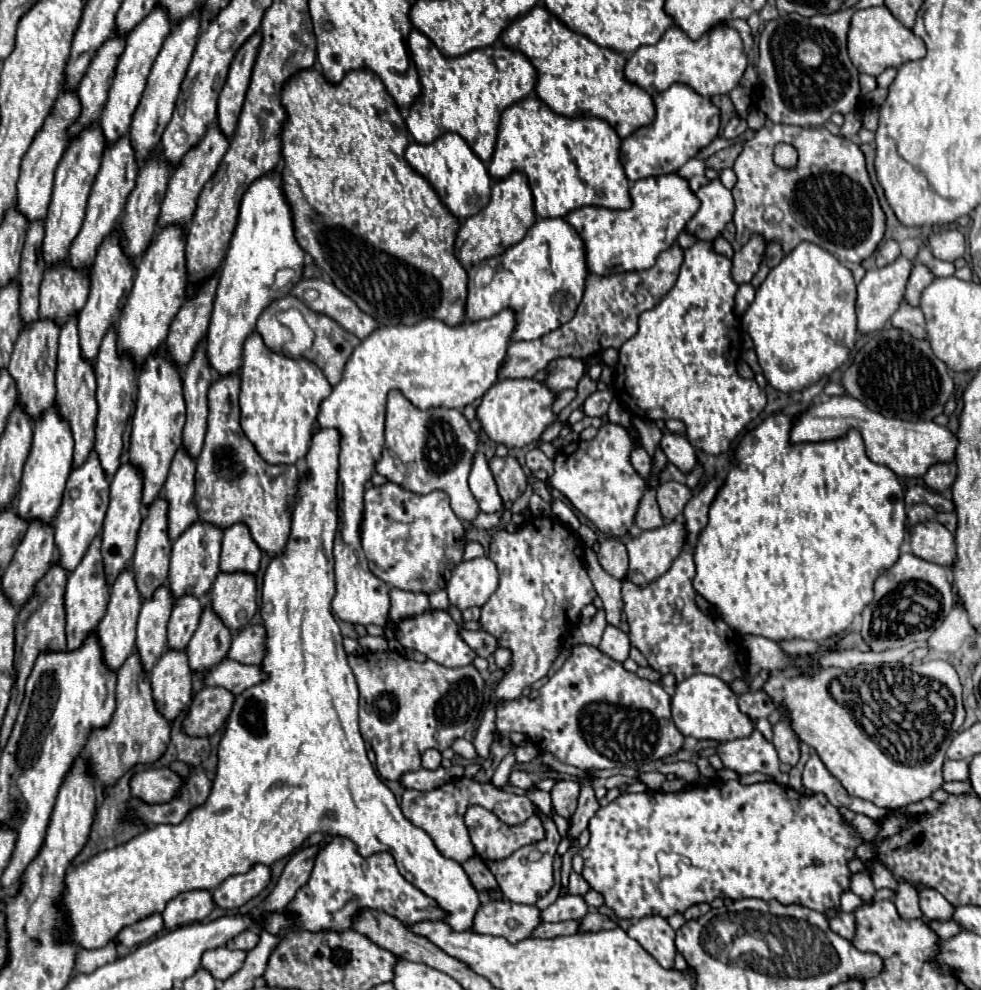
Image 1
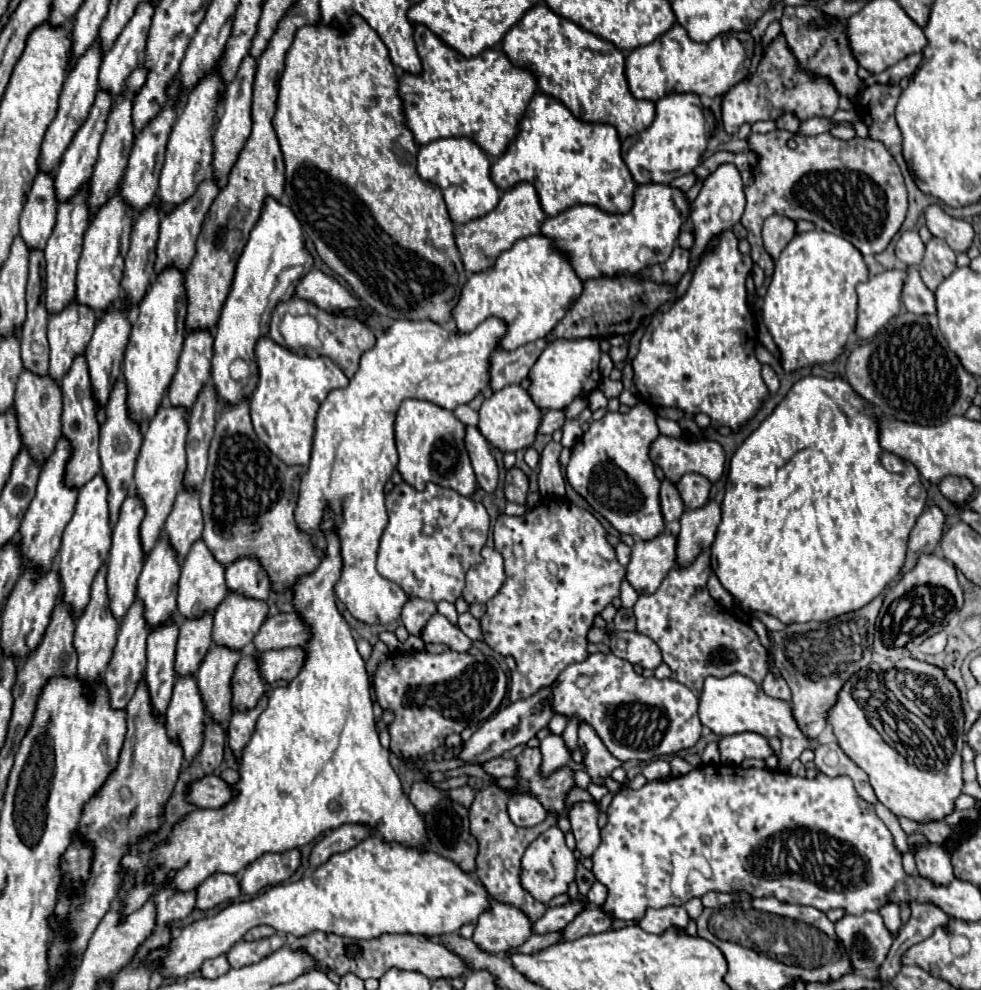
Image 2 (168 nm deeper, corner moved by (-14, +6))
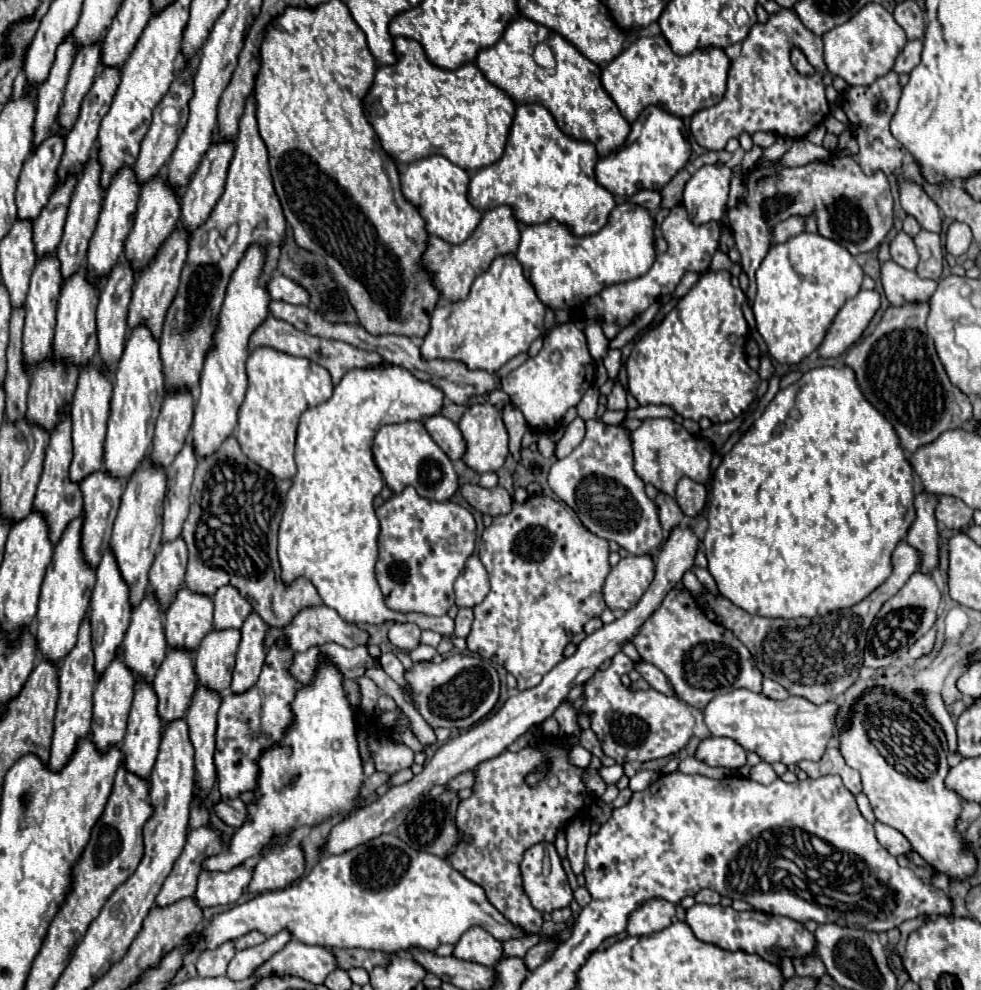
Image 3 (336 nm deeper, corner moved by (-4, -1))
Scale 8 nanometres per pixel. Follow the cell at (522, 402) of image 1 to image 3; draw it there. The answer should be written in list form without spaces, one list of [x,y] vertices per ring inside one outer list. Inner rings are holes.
[[[489,402],[471,404],[465,410],[465,414],[461,416],[457,426],[459,426],[463,440],[465,440],[465,452],[463,452],[463,458],[461,458],[465,462],[465,466],[475,470],[477,474],[497,472],[503,466],[503,462],[509,454],[509,448],[507,448],[509,438],[507,438],[507,430],[503,426],[503,420],[501,420],[501,412],[495,406],[491,406]]]

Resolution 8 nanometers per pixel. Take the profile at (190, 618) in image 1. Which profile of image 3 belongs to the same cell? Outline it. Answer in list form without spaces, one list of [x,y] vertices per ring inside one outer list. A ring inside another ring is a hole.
[[[169,650],[157,670],[153,690],[157,694],[157,716],[161,724],[171,724],[185,716],[197,690],[197,676],[187,650]]]

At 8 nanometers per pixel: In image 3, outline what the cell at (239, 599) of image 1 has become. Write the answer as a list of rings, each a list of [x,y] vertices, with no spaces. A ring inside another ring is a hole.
[[[213,630],[203,638],[195,652],[195,676],[199,686],[205,684],[205,688],[213,688],[217,694],[229,690],[239,640],[239,630]]]

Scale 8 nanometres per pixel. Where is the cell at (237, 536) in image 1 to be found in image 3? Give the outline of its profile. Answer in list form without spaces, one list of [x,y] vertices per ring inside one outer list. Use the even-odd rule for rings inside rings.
[[[233,586],[219,588],[217,594],[213,596],[213,602],[215,602],[215,620],[213,620],[215,630],[241,628],[247,614],[253,610],[251,604]]]

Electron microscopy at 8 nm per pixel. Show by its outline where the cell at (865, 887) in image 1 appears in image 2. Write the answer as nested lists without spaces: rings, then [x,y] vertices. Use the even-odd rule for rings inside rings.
[[[887,901],[887,905],[883,905],[883,909],[879,909],[879,915],[885,921],[885,927],[893,933],[897,933],[897,929],[903,925],[899,919],[899,905],[895,905],[893,901]]]

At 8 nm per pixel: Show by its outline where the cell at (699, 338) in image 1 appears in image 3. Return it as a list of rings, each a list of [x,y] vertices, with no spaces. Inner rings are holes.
[[[727,270],[701,276],[677,308],[633,346],[627,360],[629,390],[641,406],[667,404],[683,418],[705,416],[713,424],[721,424],[735,420],[755,400],[761,378],[749,368],[745,356],[749,328],[741,304],[746,296],[729,280]]]

